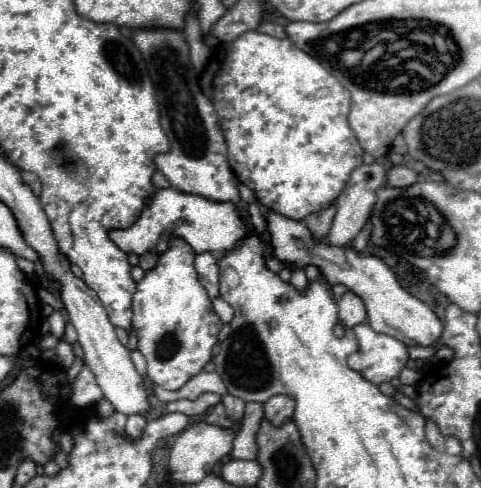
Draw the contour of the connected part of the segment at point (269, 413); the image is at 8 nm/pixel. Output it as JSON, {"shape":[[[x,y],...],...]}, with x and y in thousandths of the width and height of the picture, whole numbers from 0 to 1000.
{"shape":[[[572,809],[551,826],[551,859],[572,871],[584,875],[593,863],[601,863],[609,855],[609,838],[613,838],[613,822],[597,809]]]}

